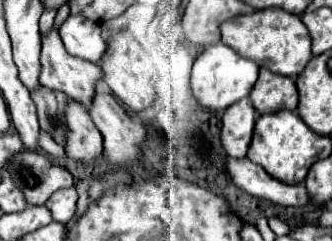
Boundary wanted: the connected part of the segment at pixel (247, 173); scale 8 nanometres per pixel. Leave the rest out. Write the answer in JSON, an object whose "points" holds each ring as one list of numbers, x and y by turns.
{"points":[[229,157,227,171,239,189,243,189,255,197,263,197,263,199,269,199,269,201,285,205,285,207,305,207,311,203,311,197,303,183,299,183,299,185,281,183,275,177,271,177,263,167,255,165,249,159,237,161,237,159]]}

